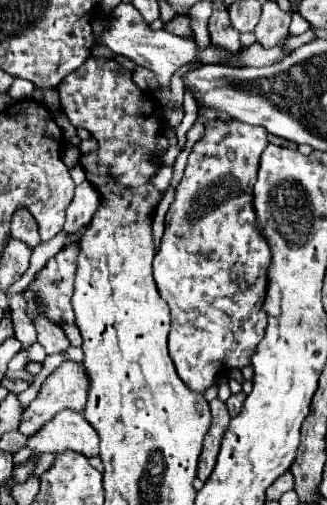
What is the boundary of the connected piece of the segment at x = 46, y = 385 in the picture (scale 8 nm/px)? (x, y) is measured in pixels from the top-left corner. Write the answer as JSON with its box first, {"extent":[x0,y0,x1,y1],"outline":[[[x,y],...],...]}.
{"extent":[19,361,89,435],"outline":[[[65,361],[61,363],[41,385],[39,395],[29,403],[29,407],[23,413],[19,431],[29,435],[29,433],[37,433],[37,429],[41,429],[41,425],[45,425],[45,421],[49,421],[49,417],[53,417],[53,413],[59,413],[59,409],[73,409],[73,411],[83,411],[85,403],[87,403],[87,391],[89,391],[89,375],[83,367],[83,363],[75,363],[75,361]]]}

